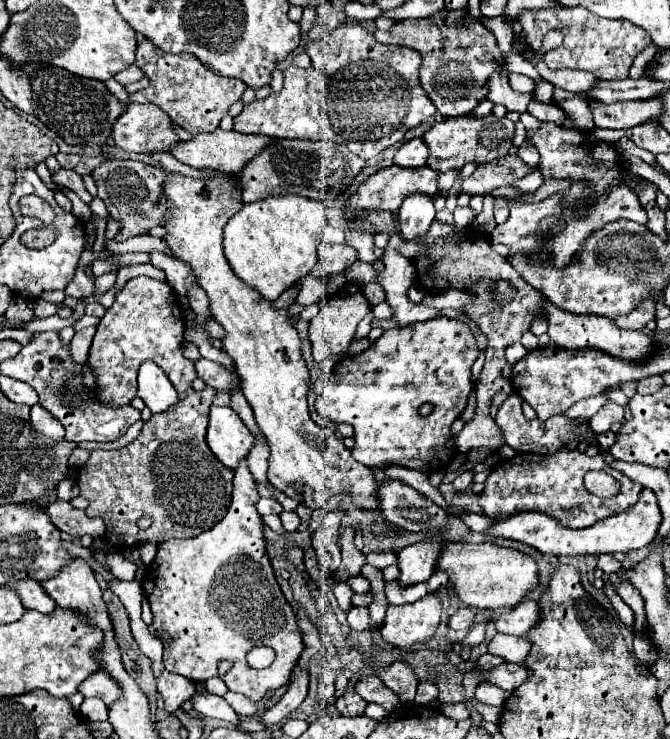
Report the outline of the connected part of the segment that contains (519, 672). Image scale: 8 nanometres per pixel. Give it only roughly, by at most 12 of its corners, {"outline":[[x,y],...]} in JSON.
{"outline":[[503,662],[487,680],[513,692],[529,676],[525,664]]}

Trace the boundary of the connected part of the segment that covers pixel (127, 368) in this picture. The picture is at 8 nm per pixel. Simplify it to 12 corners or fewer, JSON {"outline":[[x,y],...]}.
{"outline":[[131,278],[89,350],[99,400],[137,396],[155,360],[179,394],[197,374],[181,354],[173,288]]}

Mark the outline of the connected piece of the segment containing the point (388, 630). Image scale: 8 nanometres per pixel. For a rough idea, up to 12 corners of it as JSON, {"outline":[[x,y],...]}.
{"outline":[[437,592],[389,606],[381,636],[411,648],[433,638],[441,620]]}

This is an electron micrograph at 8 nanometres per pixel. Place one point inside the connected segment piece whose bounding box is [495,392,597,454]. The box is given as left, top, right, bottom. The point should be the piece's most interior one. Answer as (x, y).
(525, 436)

